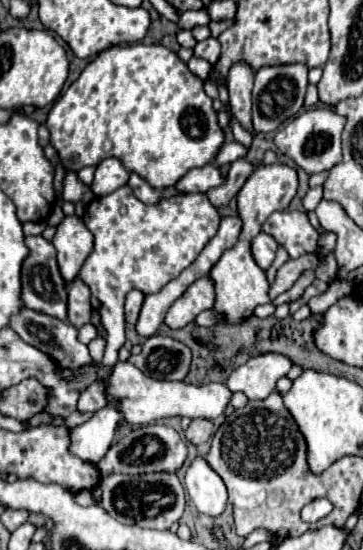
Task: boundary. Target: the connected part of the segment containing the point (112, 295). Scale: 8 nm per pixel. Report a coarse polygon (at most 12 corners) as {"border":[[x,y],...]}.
{"border":[[129,186],[93,198],[79,278],[107,346],[81,414],[107,406],[125,342],[125,294],[191,266],[221,216],[205,194],[155,206]]}

